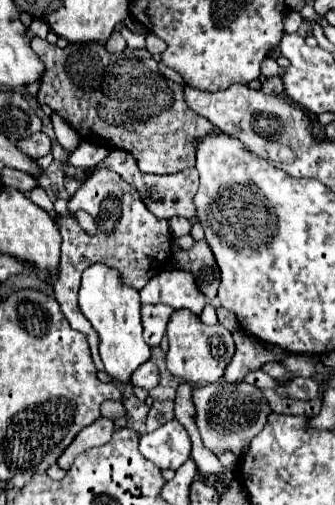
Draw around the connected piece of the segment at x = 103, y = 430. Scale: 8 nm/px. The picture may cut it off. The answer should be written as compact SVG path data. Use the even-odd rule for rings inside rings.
M99 417L97 421L93 421L91 425L83 427L79 433L77 433L77 439L71 441L69 449L65 449L61 453L61 459L57 461L57 465L61 469L67 469L71 465L71 461L75 459L77 453L83 453L83 449L89 449L89 447L95 447L95 445L103 445L109 441L109 437L113 435L113 421L107 419L107 417Z

